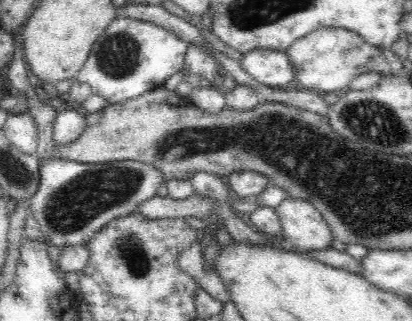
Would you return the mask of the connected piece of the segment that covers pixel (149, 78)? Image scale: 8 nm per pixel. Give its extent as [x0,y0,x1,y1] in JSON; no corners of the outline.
[74,17,187,104]

